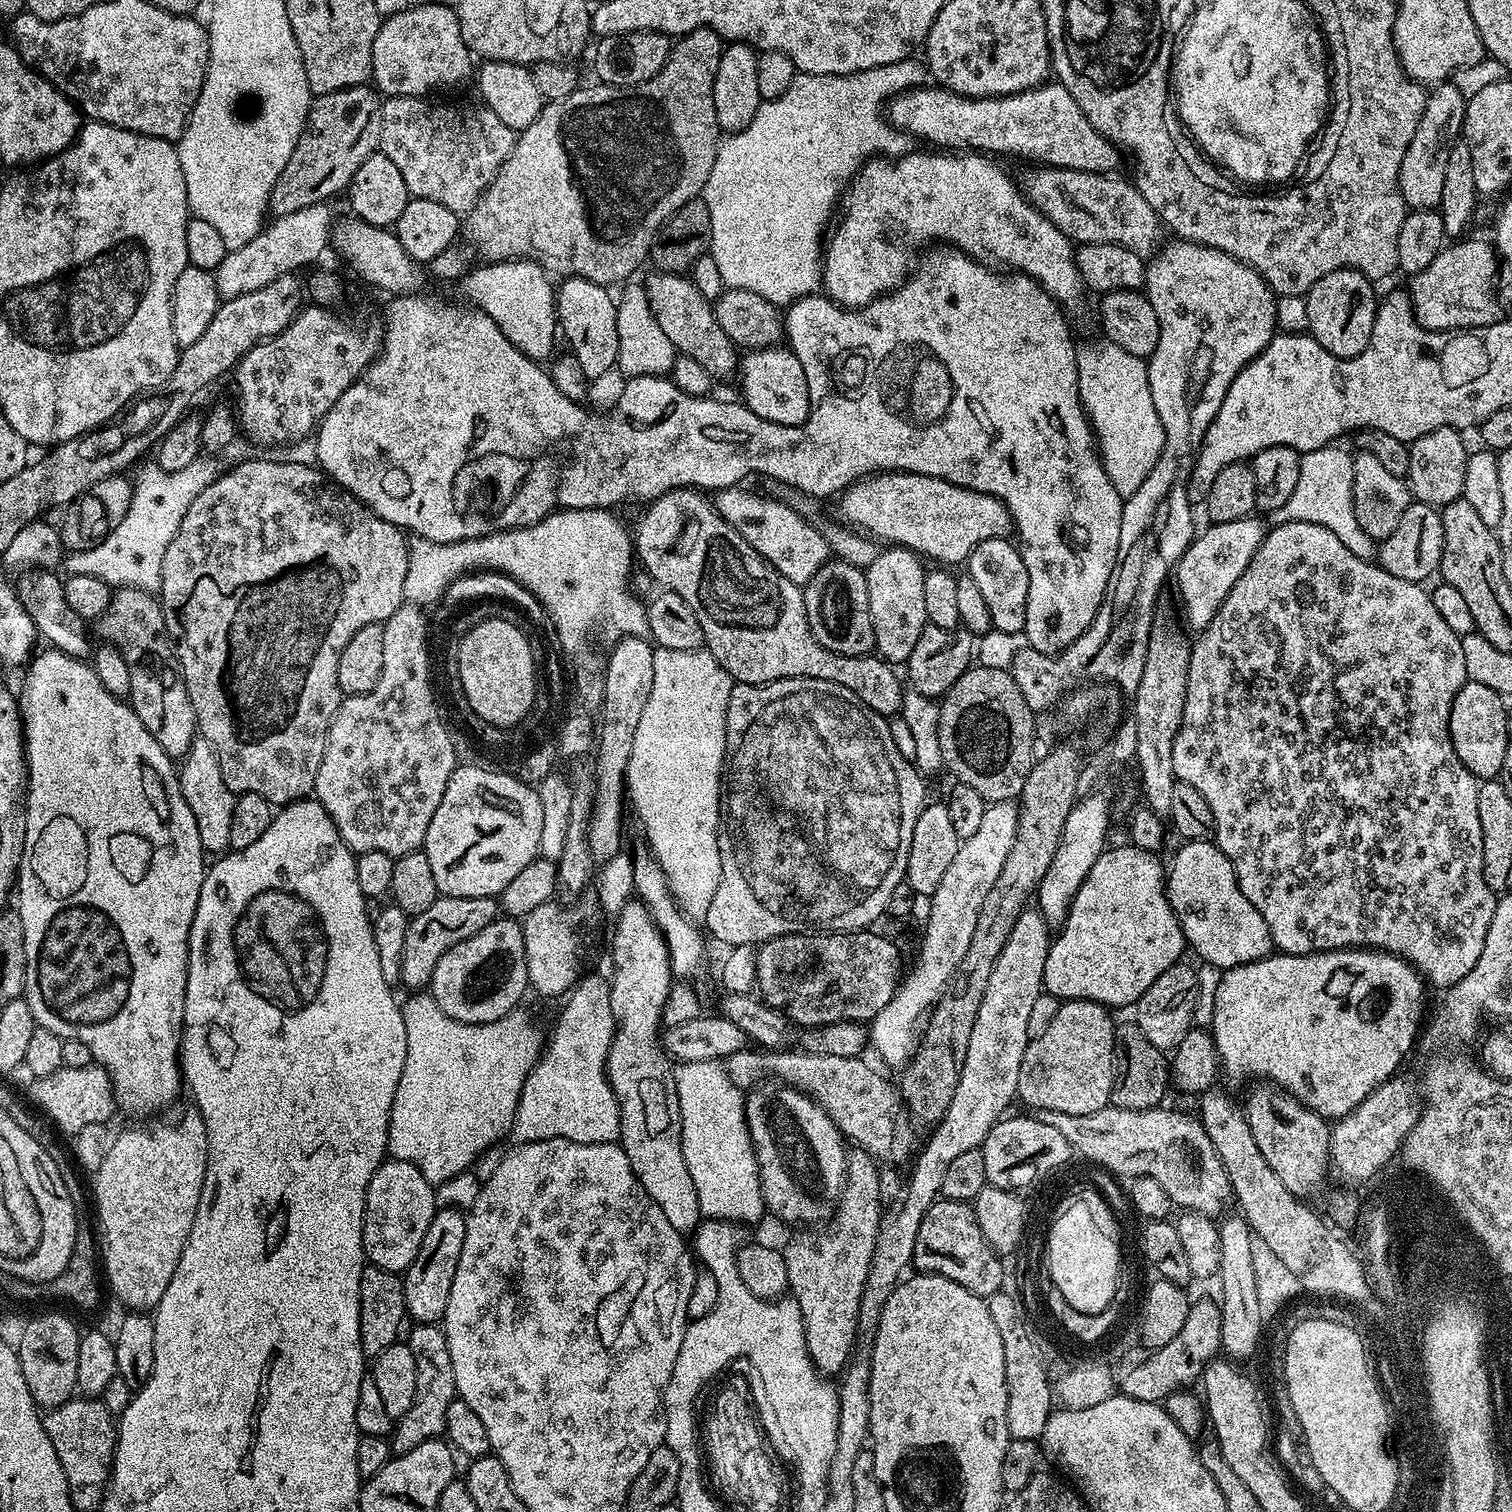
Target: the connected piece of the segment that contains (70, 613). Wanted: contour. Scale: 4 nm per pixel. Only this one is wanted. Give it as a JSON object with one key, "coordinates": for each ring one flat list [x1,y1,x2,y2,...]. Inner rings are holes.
{"coordinates":[[34,568,19,577,14,587,26,614,30,614,30,622,34,622,41,641,49,640,51,647,58,652,65,652,76,660,87,661,94,651,93,637,89,625,66,602,64,580,56,577,51,568]]}

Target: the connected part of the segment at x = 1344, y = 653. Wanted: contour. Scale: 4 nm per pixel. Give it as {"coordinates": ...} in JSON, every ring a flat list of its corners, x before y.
{"coordinates":[[1286,520,1277,523,1277,528,1269,527,1264,533,1264,540,1258,546,1254,558,1250,558,1250,566,1242,570,1242,578,1234,582,1234,590,1226,594,1226,602,1218,606,1214,618,1208,623,1203,632,1199,633,1191,641,1190,662,1188,663,1188,685,1186,686,1186,702,1184,703,1184,713,1182,714,1182,726,1174,738,1174,774,1177,780,1186,782,1206,798,1210,805,1210,810,1214,814,1214,843,1226,854,1226,858,1234,866,1238,886,1246,898,1250,898,1250,906,1262,914,1262,919,1266,921,1266,926,1270,930,1270,938,1273,945,1283,955,1286,956,1305,956,1311,952,1333,952,1343,948,1375,948,1382,952,1392,952,1395,956,1400,956,1408,961,1429,985,1432,984,1439,990,1453,988,1470,970,1474,970,1474,965,1478,963,1478,958,1482,958,1482,950,1486,946,1486,932,1490,930,1490,920,1494,918,1496,909,1497,893,1486,882,1484,873,1484,859,1482,858,1482,822,1478,822,1478,790,1481,781,1477,780,1466,766,1462,766,1462,758,1454,750,1454,742,1450,738,1450,710,1458,690,1467,684,1469,678,1466,672,1466,657,1463,654,1463,642,1461,636,1454,634,1450,626,1446,626,1446,621,1442,619,1442,614,1438,614,1438,609,1432,601,1432,594,1423,583,1407,580,1406,578,1394,578,1386,569,1381,568,1379,563,1371,560,1363,560,1354,555,1326,526,1318,526,1314,522,1294,522]]}

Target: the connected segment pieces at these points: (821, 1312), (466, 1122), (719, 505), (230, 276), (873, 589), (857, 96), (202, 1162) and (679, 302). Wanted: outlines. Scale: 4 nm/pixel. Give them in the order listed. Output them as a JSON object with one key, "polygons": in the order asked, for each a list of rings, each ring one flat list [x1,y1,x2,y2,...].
{"polygons":[[[849,1151,844,1189,831,1221,832,1236,796,1236,782,1248,790,1296,802,1310,808,1356,828,1378,843,1373,858,1344,858,1306,870,1274,882,1215,880,1172,876,1167,877,1161,865,1151]],[[412,994,408,1001,403,1001,402,1011,406,1022,406,1066,402,1066,402,1078,398,1078,398,1090,394,1094,394,1102,390,1110,390,1122,388,1123,388,1151,387,1155,394,1160,408,1160,422,1175,434,1186,444,1184,454,1179,461,1172,469,1171,476,1161,489,1151,503,1136,507,1137,512,1130,512,1119,518,1106,518,1098,522,1094,524,1079,530,1074,536,1061,542,1053,542,1040,540,1032,532,1025,532,1020,521,1010,513,1010,498,1022,486,1022,485,1024,467,1024,450,1018,436,1004,436,999,430,994]],[[737,486,734,488,721,488,715,493,714,507,717,514,724,519,726,523,736,532,742,534,742,538,746,538,746,542,750,542,750,546,754,546,754,550,762,559,770,566,774,566,774,570,778,570,778,574,782,574,786,578,790,578,790,582,798,585,805,585,810,582,810,578,817,576,828,563,830,559,830,549,826,538,820,532,819,527,813,521,804,519,799,512,795,512,791,504,784,503,779,498,771,498,769,495,762,495,759,491,747,492,747,487]],[[325,202,294,210,294,214,277,216,261,228,256,237,246,242,246,246,231,249,224,261,214,270,221,297,241,296,254,290,262,290,262,286,270,286,274,278,296,274,299,273,299,268,307,269,315,265,314,262,323,254,324,247,327,249,330,244,334,223,332,206,331,203]],[[888,546,877,551,874,562,870,562,866,569,870,614,874,618,875,651,880,659,887,660,893,666,908,661,914,645,918,643,918,634,922,634,924,627,929,624,922,590,926,568,920,563,921,557,909,548]],[[920,58,899,60,893,64,846,74,845,76,823,76,822,74,797,72,796,77,790,82,790,86,786,86,786,94,760,103,758,114,754,114,754,118,750,122,750,126,746,126,746,130,738,130,725,135,720,141,718,154,714,158,714,170,710,170,710,178,702,193,702,198,710,210,710,226,712,227,710,254,718,266,721,285,738,290,750,290,754,294,762,294,762,298,766,298,766,302,777,306,792,304,795,300,800,299,803,301,805,298,819,293,822,288,822,241,833,223,838,201,843,197,848,185,852,183,853,176,870,160,895,158,905,155,909,151,909,137,897,128,893,128,886,119,888,101,909,88,927,85,929,80,927,63]],[[173,1106,157,1115,155,1118,145,1119,143,1122,132,1122,125,1132,116,1132,112,1138,110,1151,106,1154,106,1159,102,1166,94,1174,96,1180,96,1212,100,1215,99,1235,104,1235,104,1244,102,1240,102,1272,106,1277,106,1284,112,1287,112,1292,125,1304,128,1310,154,1310,166,1294,166,1286,170,1286,170,1278,174,1278,174,1270,178,1266,178,1258,182,1258,182,1250,188,1241,190,1230,194,1226,194,1218,198,1210,198,1202,202,1194,202,1186,206,1178,208,1169,208,1139,206,1138,206,1126,202,1122,200,1112,195,1106,180,1108]],[[653,271,653,276,648,281,643,281,646,298,649,299,650,310,653,311,663,333,670,338,670,342,681,356,694,358,714,378,728,376,737,371,738,353,737,345,718,326,716,309,713,301,707,300,694,286,687,275,674,272]]]}

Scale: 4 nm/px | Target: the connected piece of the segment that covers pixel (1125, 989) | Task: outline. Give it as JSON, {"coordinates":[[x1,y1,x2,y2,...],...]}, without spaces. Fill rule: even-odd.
{"coordinates":[[1109,847,1094,862,1086,882,1078,890,1074,902,1068,911,1066,922,1055,933,1048,945,1046,970,1044,971,1044,992,1065,1000,1093,1000,1109,1009,1135,1006,1158,982,1158,974,1170,970,1170,966,1181,963,1183,952,1186,952,1186,941,1182,926,1178,922,1172,903,1168,901,1166,891,1166,868,1160,865,1161,857,1154,852,1141,848]]}

